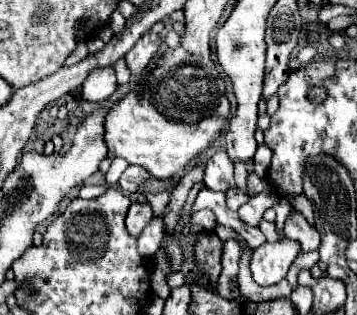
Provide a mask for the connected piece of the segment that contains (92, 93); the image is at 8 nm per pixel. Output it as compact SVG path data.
M99 69L99 71L93 71L87 77L87 83L85 83L87 95L85 97L93 97L93 103L101 103L101 101L109 99L115 89L117 89L115 71L111 71L111 69L109 71Z

